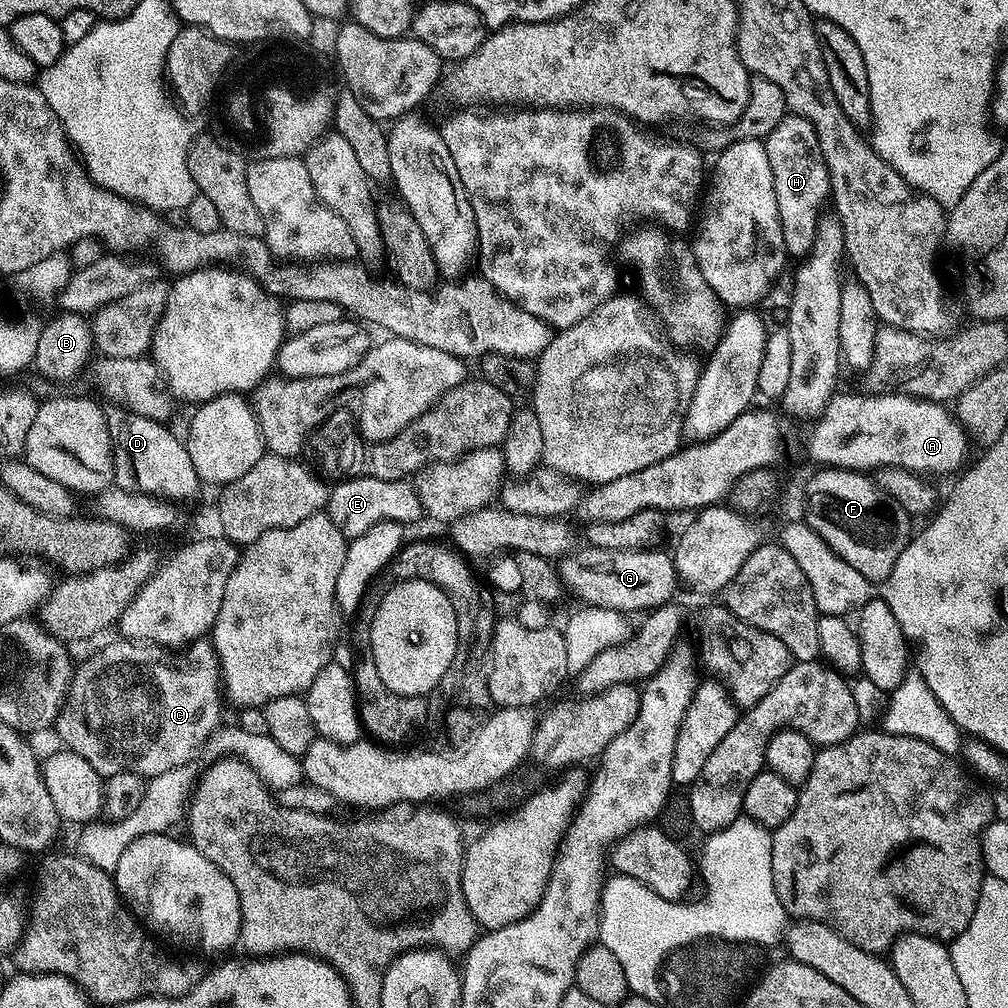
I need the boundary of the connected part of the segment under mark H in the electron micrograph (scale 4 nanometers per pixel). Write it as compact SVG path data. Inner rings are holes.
M789 114L782 118L782 122L778 122L778 126L774 126L774 130L770 130L770 134L762 141L762 143L766 150L766 159L770 162L770 174L774 178L774 202L778 202L778 218L782 222L782 242L784 243L784 248L788 252L789 257L802 258L806 256L809 249L812 248L813 238L816 237L816 223L820 220L822 215L822 209L820 209L820 206L823 202L825 204L826 199L830 194L828 186L828 167L822 158L822 146L818 146L818 134L814 134L814 126L810 126L810 122L806 122L806 118Z

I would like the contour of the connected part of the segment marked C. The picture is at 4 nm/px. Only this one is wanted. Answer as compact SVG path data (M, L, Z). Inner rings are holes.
M116 638L113 644L108 644L105 648L98 649L89 660L84 660L81 664L79 661L75 665L72 681L68 683L68 692L64 696L64 704L60 708L60 713L56 716L54 732L60 735L60 740L64 743L61 745L67 751L78 754L78 758L86 758L86 762L90 762L90 766L94 766L94 770L102 778L107 778L114 774L122 774L123 772L151 778L162 774L166 770L185 767L189 763L188 759L203 744L205 747L209 743L212 733L217 731L218 725L221 723L221 721L219 722L220 700L222 701L220 659L218 659L215 650L212 648L211 639L196 640L193 644L189 644L187 648L179 652L167 648L159 648L156 644L141 644L139 640Z

